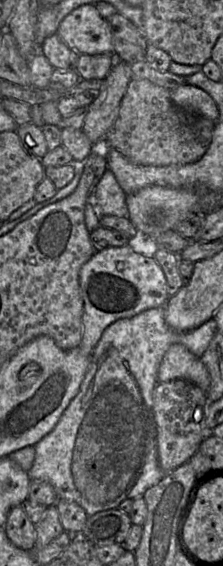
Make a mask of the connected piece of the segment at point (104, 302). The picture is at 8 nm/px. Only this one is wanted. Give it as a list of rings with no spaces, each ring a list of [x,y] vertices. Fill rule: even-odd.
[[[128,243],[96,250],[81,267],[79,284],[84,303],[79,347],[89,356],[110,324],[146,309],[165,306],[169,299],[166,277],[156,259],[136,252]]]

